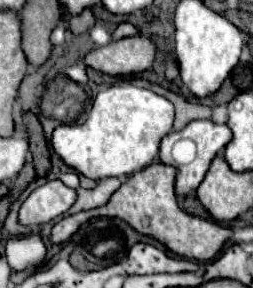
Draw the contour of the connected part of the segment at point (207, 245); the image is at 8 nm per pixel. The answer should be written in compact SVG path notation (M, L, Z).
M153 163L153 165L133 173L119 187L119 191L115 191L115 195L111 195L107 205L63 217L59 223L53 225L49 239L53 243L65 243L85 221L89 221L93 217L119 217L119 219L127 221L135 231L157 239L169 251L177 253L185 259L197 259L197 261L215 259L219 255L219 251L223 249L225 241L229 241L229 237L233 235L233 231L229 227L215 223L215 221L207 221L207 219L193 217L193 215L185 213L177 205L177 199L175 199L175 175L177 175L177 171L165 163Z

